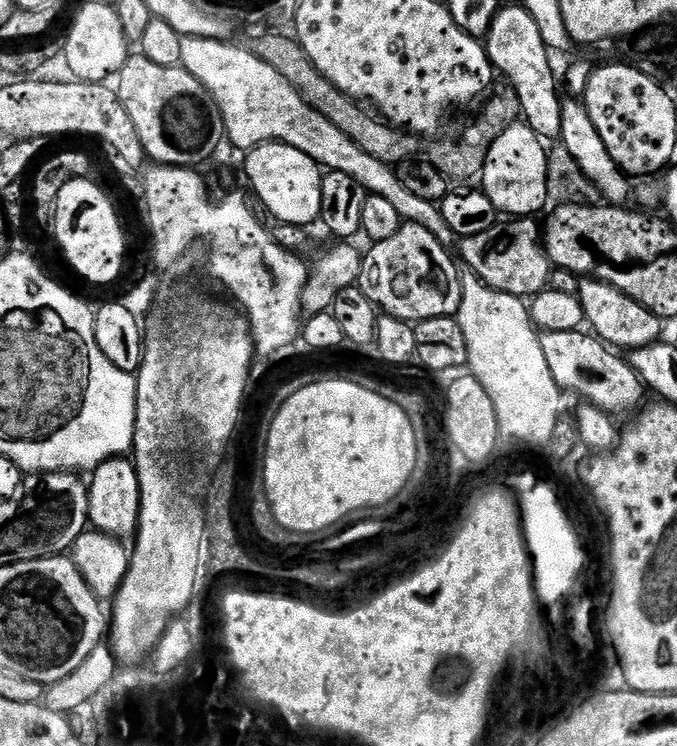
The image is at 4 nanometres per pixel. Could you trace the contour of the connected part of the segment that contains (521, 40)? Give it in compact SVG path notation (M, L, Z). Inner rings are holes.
M524 6L501 7L488 31L486 47L493 69L497 73L504 72L503 79L518 94L523 123L530 125L545 141L555 141L562 130L561 89L558 87L558 76L552 73L553 57L527 9Z

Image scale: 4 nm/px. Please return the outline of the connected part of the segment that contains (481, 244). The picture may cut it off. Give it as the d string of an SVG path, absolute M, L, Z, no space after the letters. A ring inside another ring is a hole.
M516 218L511 222L497 223L495 228L486 230L486 234L463 237L458 244L462 264L464 259L463 267L499 292L521 298L537 296L549 287L554 265L542 243L541 225L536 222L532 218Z

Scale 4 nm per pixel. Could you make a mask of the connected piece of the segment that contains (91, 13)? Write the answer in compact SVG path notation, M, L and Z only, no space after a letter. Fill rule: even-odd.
M93 2L77 14L76 21L68 32L68 41L64 44L64 60L77 81L103 84L123 70L130 55L128 48L130 42L126 34L122 34L122 22L118 22L115 7Z

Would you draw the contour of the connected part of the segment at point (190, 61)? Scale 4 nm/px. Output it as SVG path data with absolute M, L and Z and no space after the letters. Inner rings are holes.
M184 37L182 42L182 58L180 64L194 76L209 92L218 106L224 123L224 134L227 143L236 148L251 150L260 144L285 144L294 146L294 150L302 150L302 154L310 154L321 169L350 174L354 182L358 182L373 196L386 198L398 210L401 221L418 226L426 226L438 242L445 246L457 243L458 237L446 226L446 218L442 218L439 207L431 204L424 196L419 196L405 181L393 165L378 162L378 158L370 158L366 150L362 150L338 126L334 126L322 114L318 114L309 106L262 58L256 56L251 47L239 48L233 42L222 40L206 40L204 38Z

